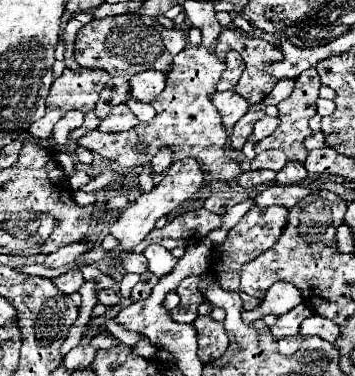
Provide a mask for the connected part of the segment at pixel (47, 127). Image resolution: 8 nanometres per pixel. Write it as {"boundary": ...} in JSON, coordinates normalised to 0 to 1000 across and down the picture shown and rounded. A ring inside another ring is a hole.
{"boundary":[[[197,51],[186,77],[180,77],[180,114],[186,114],[186,136],[180,136],[180,168],[186,168],[186,184],[175,194],[175,205],[163,205],[146,231],[141,231],[141,253],[130,263],[130,306],[118,316],[107,316],[101,327],[90,327],[90,338],[79,343],[90,364],[101,370],[118,370],[118,375],[141,375],[146,364],[146,338],[158,332],[158,322],[169,311],[180,311],[197,290],[220,290],[231,301],[248,301],[265,290],[270,279],[270,263],[293,231],[293,221],[310,210],[310,199],[299,199],[293,189],[248,189],[237,178],[225,178],[214,162],[208,162],[208,98],[214,88],[225,82],[231,61],[214,56],[214,51]]]}

